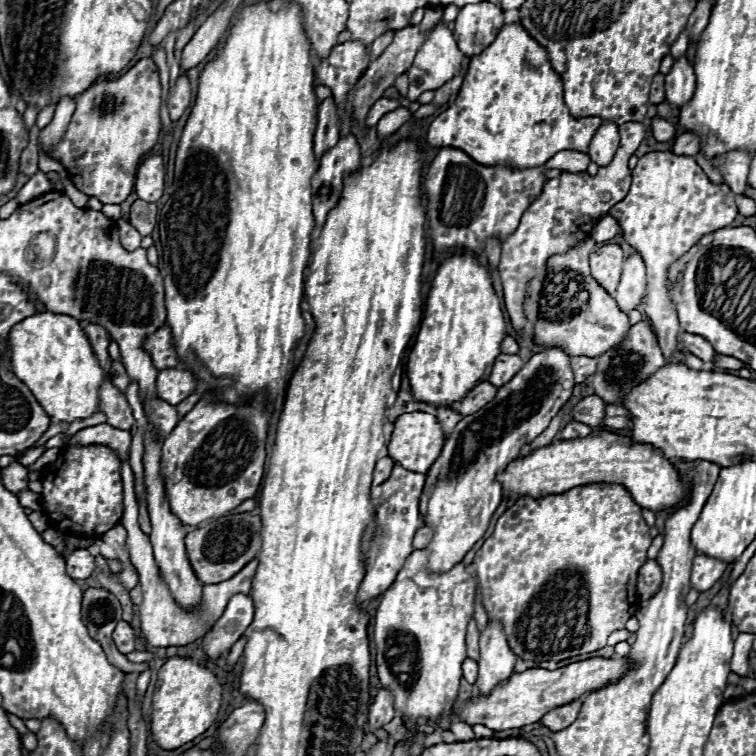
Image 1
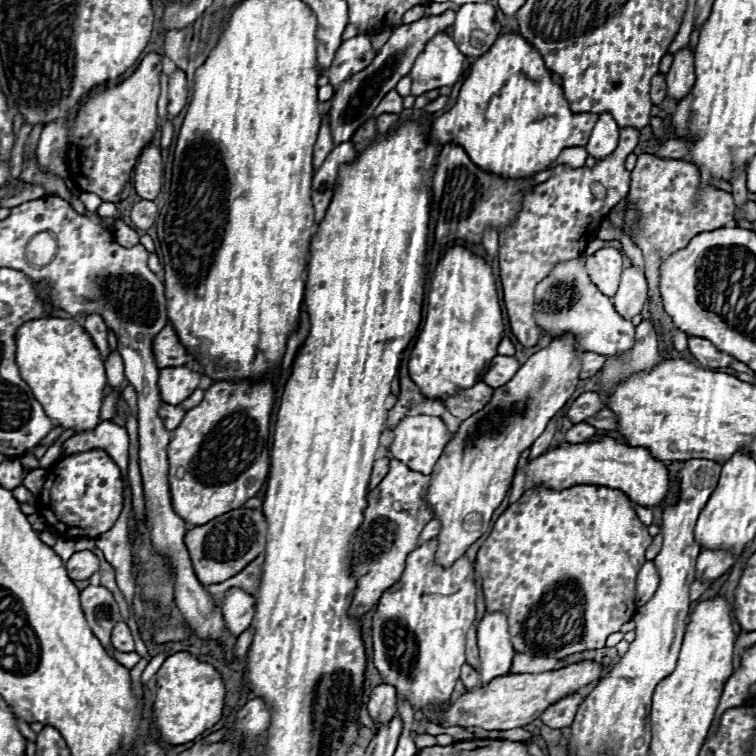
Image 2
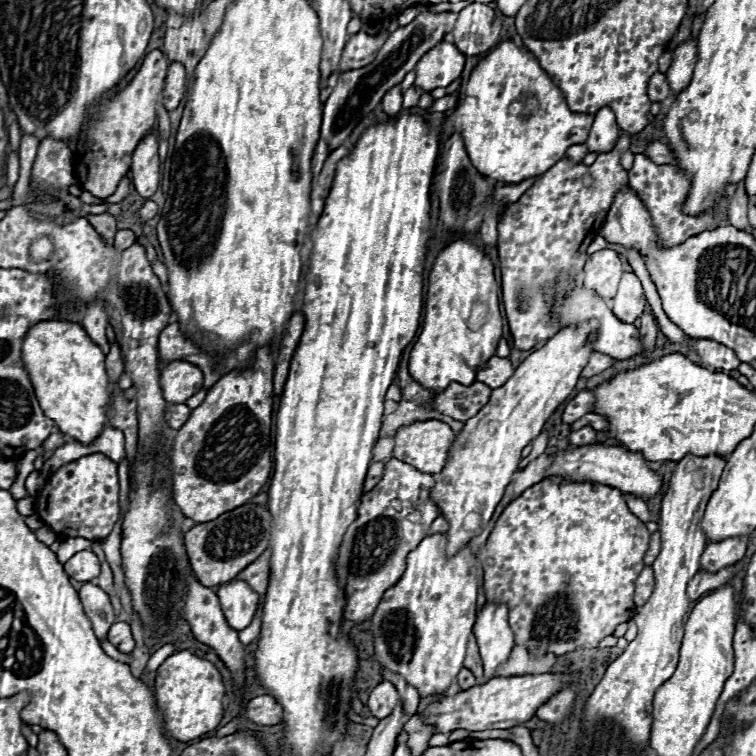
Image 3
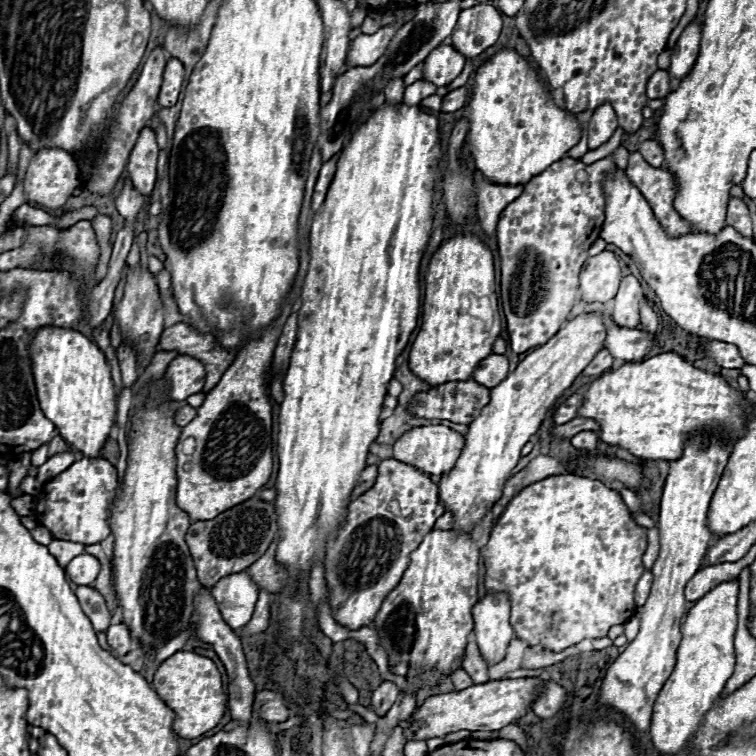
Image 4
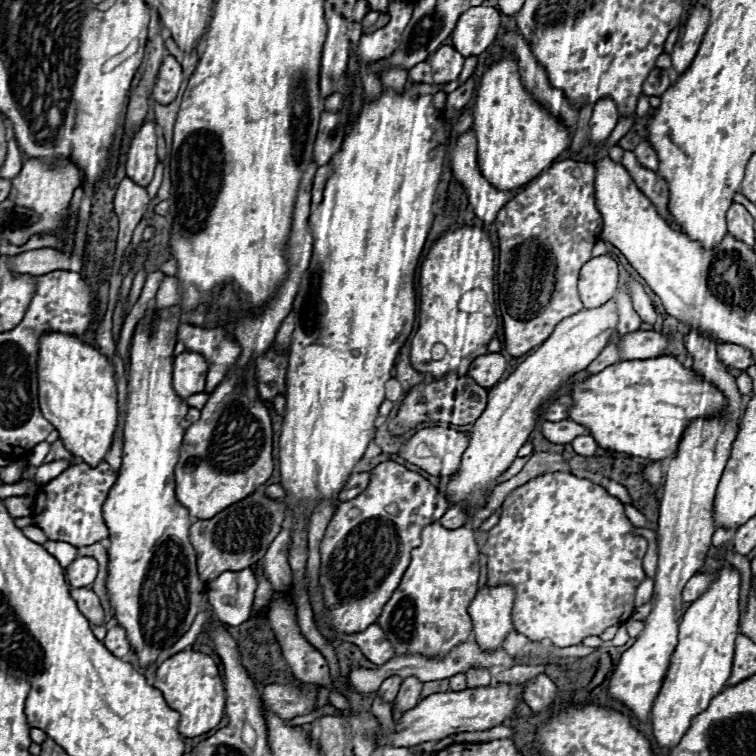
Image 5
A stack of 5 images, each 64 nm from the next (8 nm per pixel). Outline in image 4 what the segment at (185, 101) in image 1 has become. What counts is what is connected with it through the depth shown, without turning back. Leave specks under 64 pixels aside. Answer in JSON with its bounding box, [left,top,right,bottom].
[158,58,184,108]

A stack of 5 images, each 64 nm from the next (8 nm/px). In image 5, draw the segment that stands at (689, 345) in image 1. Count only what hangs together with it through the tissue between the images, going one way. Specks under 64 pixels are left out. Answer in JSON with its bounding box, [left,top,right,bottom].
[716,344,754,368]

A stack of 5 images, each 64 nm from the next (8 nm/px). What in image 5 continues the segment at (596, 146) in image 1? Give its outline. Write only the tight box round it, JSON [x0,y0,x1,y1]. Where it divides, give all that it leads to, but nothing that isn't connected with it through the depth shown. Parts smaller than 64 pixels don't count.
[590,98,618,146]

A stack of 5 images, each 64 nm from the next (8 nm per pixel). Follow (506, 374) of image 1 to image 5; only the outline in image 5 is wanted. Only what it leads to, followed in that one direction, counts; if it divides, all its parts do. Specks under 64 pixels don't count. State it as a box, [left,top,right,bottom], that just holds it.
[468,354,506,388]

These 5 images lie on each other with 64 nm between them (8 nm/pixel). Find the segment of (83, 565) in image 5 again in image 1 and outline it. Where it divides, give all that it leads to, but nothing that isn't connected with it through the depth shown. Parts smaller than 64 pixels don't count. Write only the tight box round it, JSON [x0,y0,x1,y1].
[66,550,94,580]

